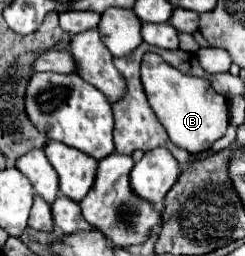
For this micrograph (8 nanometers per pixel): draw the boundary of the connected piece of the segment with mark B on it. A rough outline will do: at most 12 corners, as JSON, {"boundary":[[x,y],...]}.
{"boundary":[[157,53],[141,63],[169,139],[203,153],[229,127],[227,99]]}

